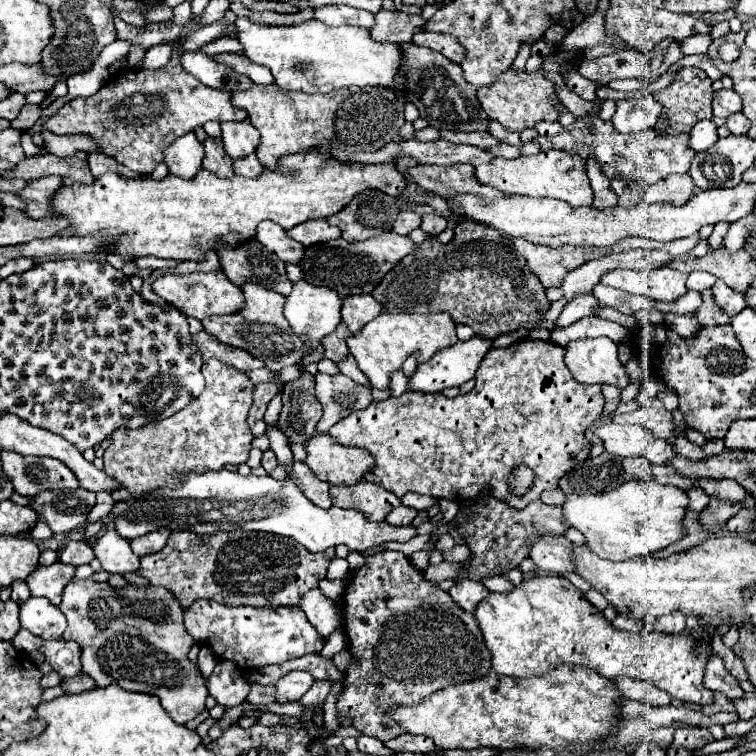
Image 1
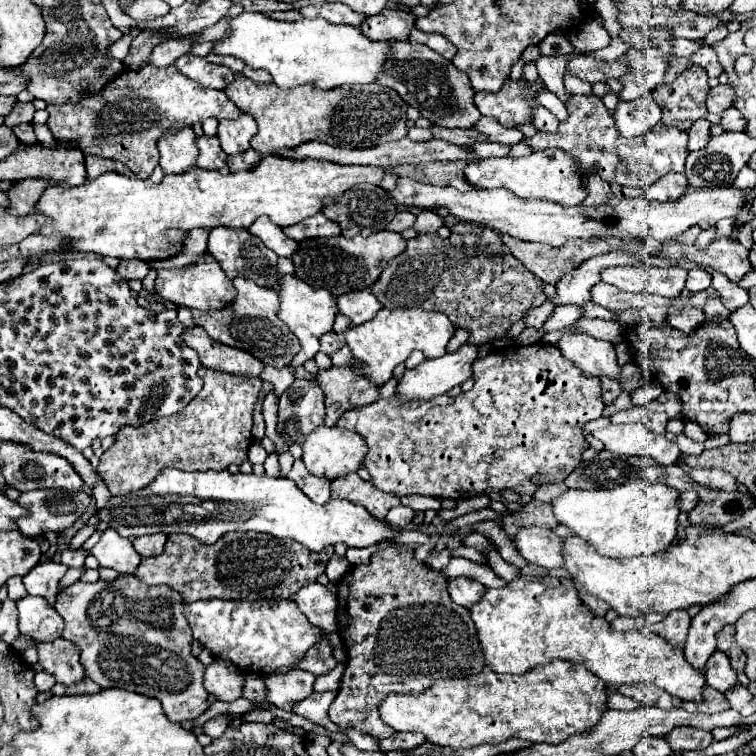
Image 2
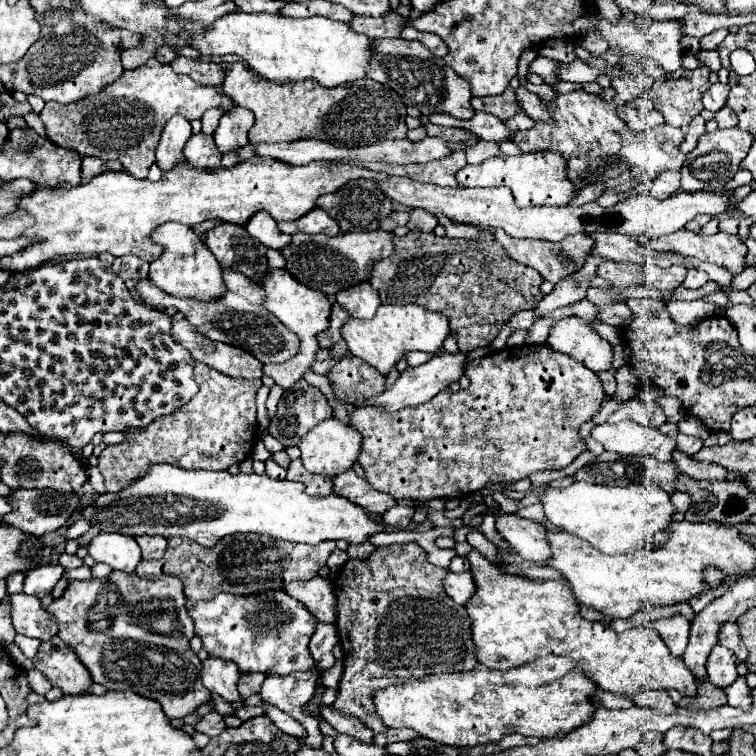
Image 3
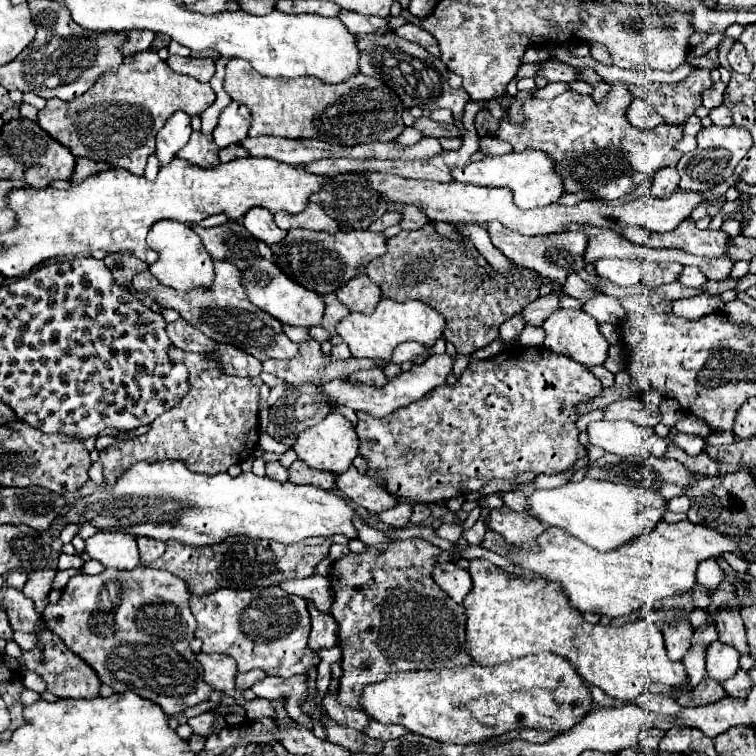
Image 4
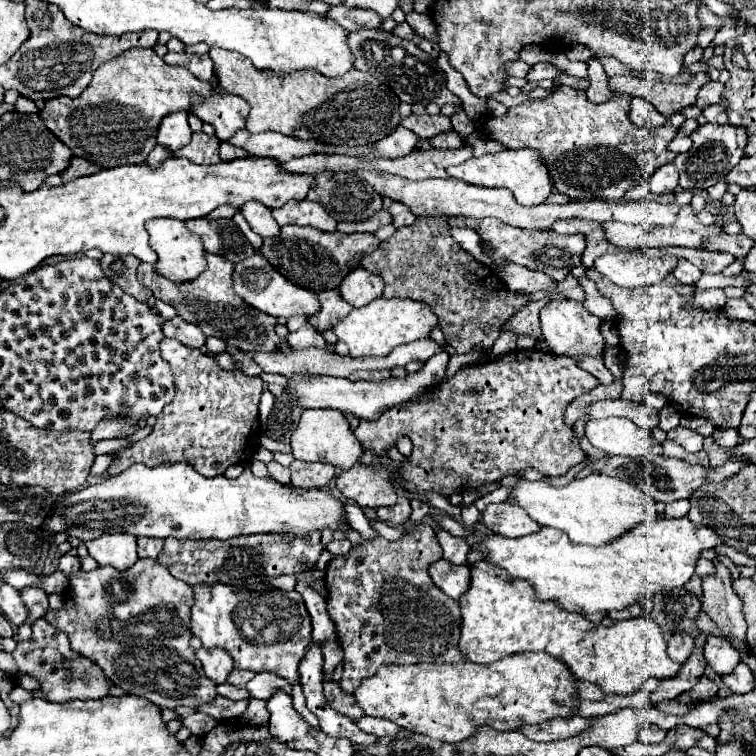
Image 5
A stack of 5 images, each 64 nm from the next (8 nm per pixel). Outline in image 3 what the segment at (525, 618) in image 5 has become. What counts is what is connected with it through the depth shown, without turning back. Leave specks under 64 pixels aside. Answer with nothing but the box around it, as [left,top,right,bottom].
[466,550,696,696]

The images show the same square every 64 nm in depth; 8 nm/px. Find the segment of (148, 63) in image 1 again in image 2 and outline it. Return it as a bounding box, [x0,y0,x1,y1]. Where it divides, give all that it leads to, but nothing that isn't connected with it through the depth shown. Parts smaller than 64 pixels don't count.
[150,40,192,66]

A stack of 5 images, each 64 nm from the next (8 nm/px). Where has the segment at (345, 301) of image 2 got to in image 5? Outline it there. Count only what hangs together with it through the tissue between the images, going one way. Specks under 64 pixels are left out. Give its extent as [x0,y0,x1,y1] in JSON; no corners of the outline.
[338,266,384,308]

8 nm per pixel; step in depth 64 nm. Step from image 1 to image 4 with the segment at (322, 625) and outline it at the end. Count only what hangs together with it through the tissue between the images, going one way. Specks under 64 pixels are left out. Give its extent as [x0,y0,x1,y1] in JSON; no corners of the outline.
[278,576,332,612]

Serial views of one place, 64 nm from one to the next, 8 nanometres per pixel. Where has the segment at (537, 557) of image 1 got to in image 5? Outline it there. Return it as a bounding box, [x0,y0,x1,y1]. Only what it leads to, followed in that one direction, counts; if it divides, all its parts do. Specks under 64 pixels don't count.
[482,502,540,538]

